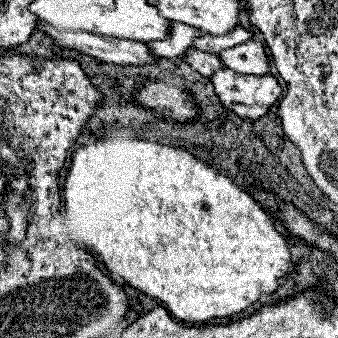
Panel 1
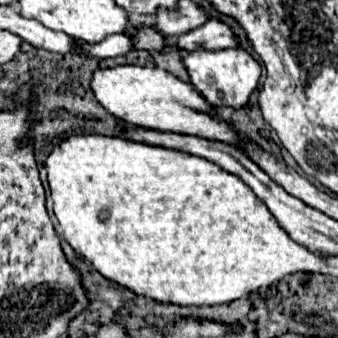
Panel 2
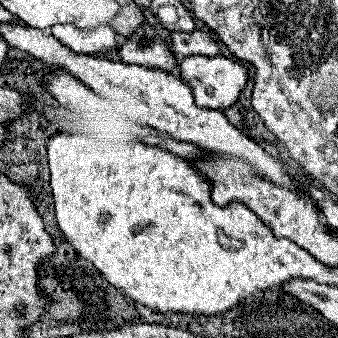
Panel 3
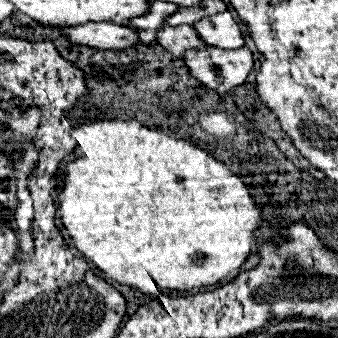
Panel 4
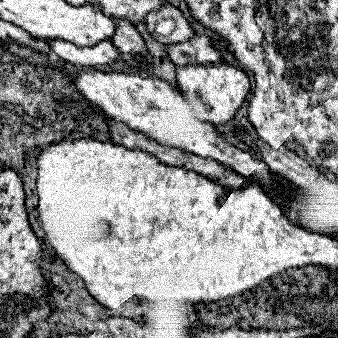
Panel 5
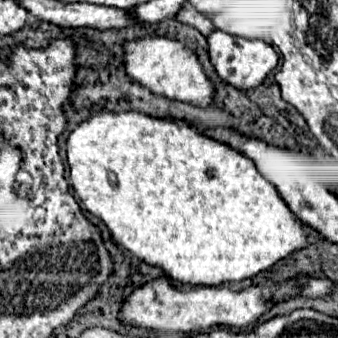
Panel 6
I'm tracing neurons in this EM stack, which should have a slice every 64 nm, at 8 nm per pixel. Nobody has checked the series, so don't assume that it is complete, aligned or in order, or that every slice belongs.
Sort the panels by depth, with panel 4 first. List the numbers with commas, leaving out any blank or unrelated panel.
4, 1, 6, 2, 5, 3

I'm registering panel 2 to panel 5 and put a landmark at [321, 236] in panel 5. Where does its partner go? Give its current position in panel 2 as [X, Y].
[316, 247]

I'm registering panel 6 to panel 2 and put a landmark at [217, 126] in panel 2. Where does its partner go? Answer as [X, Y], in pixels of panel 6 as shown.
[224, 106]

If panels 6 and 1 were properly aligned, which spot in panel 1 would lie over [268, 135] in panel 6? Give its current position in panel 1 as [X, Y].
[265, 172]

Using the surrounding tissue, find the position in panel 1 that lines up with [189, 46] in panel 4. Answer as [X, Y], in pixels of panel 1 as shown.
[222, 72]

